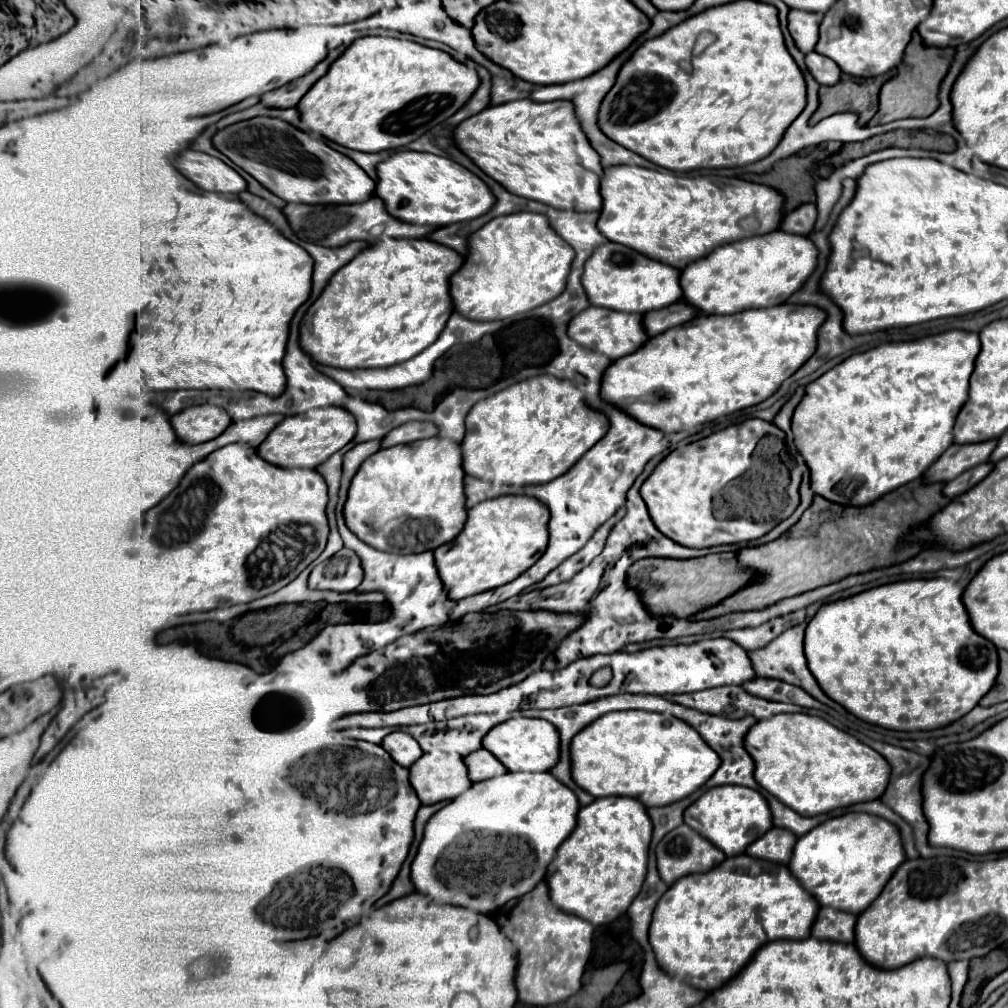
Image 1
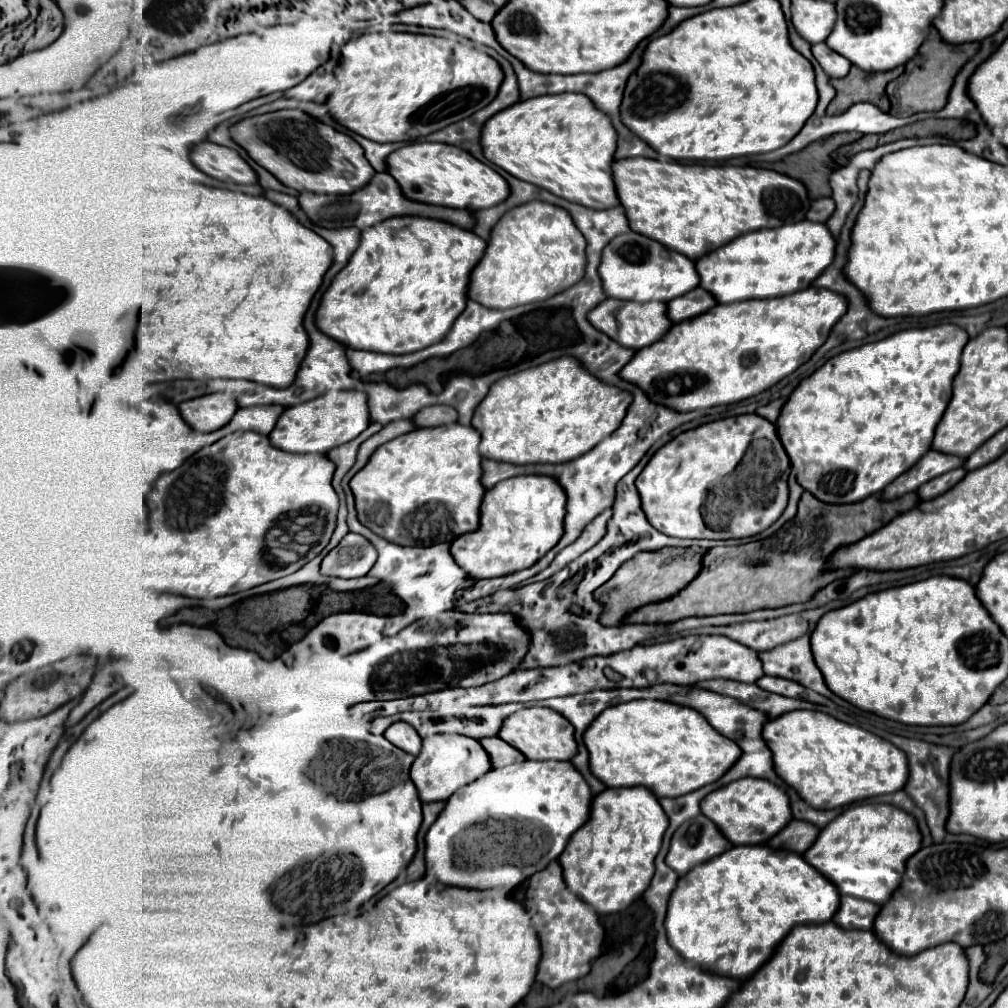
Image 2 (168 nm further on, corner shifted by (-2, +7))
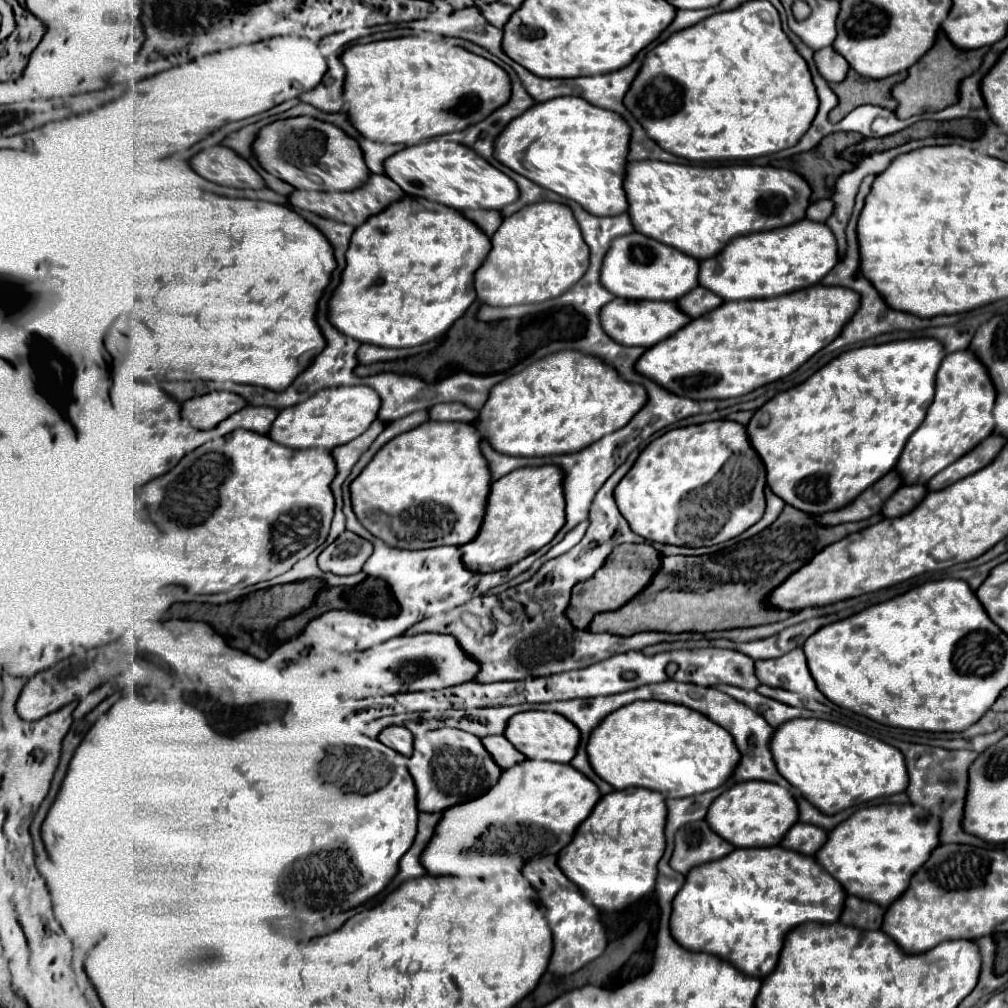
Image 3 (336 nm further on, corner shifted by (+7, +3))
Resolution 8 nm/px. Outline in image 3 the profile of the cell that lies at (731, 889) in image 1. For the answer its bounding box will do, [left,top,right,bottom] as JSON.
[671,847,845,979]

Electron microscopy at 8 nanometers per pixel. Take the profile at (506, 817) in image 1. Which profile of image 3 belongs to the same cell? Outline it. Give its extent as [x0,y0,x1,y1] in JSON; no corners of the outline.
[421,759,601,879]

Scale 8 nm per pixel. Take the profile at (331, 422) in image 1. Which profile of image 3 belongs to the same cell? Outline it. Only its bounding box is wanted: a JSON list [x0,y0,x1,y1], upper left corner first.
[269,387,379,451]

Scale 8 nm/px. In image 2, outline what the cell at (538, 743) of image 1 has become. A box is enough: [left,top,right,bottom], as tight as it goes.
[498,707,578,761]

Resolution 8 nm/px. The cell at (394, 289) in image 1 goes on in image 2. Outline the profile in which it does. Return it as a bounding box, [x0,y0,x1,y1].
[316,217,486,353]

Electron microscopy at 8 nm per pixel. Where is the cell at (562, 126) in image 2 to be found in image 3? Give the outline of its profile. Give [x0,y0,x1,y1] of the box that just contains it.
[493,97,629,215]

